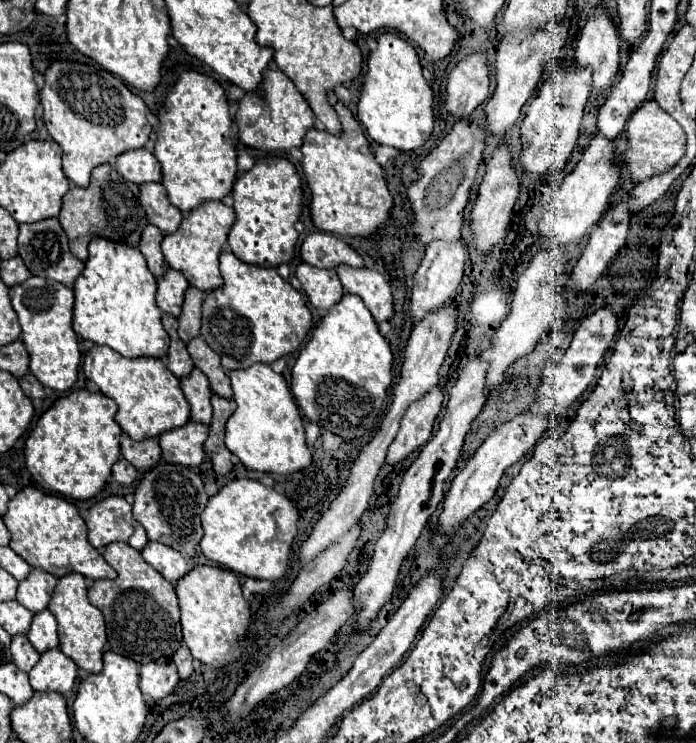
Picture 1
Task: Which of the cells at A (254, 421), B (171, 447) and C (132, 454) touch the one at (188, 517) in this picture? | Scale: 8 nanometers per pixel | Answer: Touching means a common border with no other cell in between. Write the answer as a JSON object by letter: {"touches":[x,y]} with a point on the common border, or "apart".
{"A":"apart","B":{"touches":[178,464]},"C":{"touches":[152,467]}}

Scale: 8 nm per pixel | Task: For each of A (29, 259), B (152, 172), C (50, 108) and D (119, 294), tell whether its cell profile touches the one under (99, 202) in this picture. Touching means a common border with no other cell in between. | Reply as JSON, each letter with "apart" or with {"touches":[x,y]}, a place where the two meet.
{"A":{"touches":[68,241]},"B":{"touches":[124,177]},"C":{"touches":[90,175]},"D":{"touches":[108,240]}}

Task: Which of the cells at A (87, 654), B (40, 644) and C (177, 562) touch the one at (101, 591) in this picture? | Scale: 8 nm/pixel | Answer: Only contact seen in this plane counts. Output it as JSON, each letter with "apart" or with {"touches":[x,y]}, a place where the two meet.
{"A":{"touches":[101,613]},"B":"apart","C":{"touches":[155,569]}}

